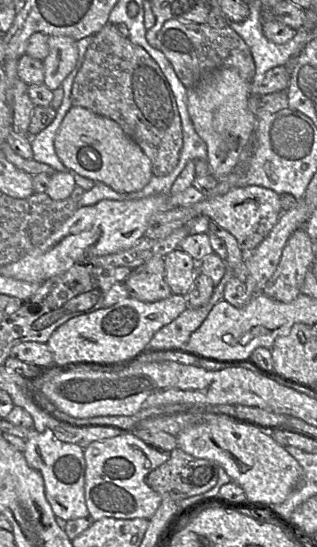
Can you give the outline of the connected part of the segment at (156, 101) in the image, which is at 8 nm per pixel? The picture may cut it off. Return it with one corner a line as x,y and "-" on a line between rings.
107,23
89,45
71,90
72,106
87,108
117,122
151,161
154,176
170,174
183,147
183,129
177,101
157,62
141,46

